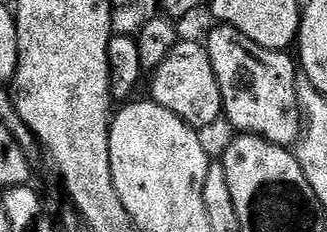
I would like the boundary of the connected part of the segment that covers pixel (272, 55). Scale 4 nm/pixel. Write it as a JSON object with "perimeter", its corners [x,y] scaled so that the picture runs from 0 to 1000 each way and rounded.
{"perimeter":[[[654,108],[633,211],[657,345],[670,345],[676,470],[716,565],[789,578],[844,629],[893,634],[927,578],[927,496],[908,427],[914,284],[869,216],[832,216],[780,190],[713,112]]]}

